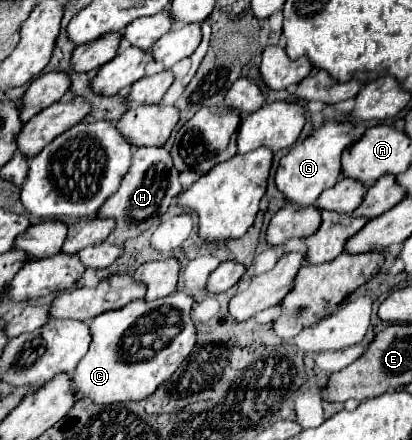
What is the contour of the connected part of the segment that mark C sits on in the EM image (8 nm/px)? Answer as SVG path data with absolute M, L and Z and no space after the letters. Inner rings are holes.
M174 291L172 295L156 301L132 301L124 305L124 309L114 309L102 313L92 319L90 323L90 349L84 359L78 363L76 371L72 373L72 393L80 399L88 399L94 405L110 405L110 403L124 403L124 401L142 401L152 395L164 381L172 377L172 373L180 367L180 363L190 355L196 329L190 319L190 307L194 299L184 291ZM158 333L164 333L158 337ZM124 337L148 337L160 339L166 343L156 355L148 361L128 363L122 357L122 339Z

